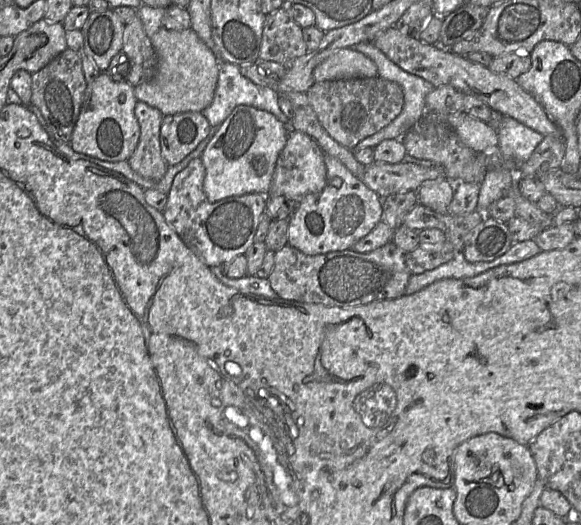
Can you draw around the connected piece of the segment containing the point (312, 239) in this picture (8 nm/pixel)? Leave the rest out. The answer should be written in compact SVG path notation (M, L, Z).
M325 155L326 184L321 192L303 197L288 227L288 245L307 255L325 254L352 248L382 219L382 197L371 190L340 160Z

